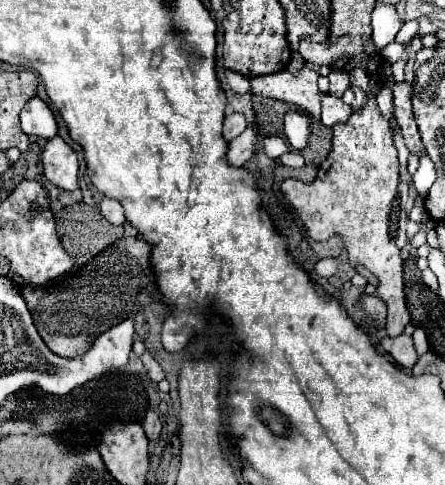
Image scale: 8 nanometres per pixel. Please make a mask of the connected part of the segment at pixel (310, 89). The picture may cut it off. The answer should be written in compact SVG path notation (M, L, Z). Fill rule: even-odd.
M302 67L296 75L292 75L290 71L280 71L272 75L252 77L250 87L256 95L292 103L308 113L312 121L320 121L322 91L318 89L318 77L320 75L316 71Z

